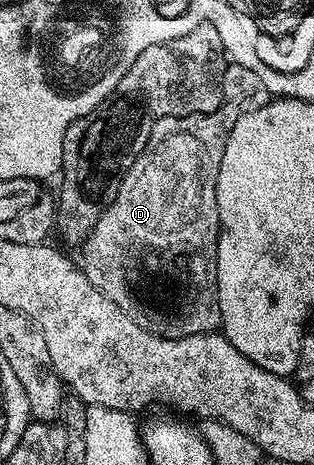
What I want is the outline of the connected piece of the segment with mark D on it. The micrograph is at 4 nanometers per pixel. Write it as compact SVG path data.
M236 62L228 65L223 78L223 103L221 106L208 115L182 115L181 117L158 119L151 126L151 132L143 151L133 161L133 165L127 170L126 175L120 179L117 197L109 205L109 209L105 209L105 213L101 213L97 225L83 240L81 269L85 273L85 277L94 287L101 289L101 293L105 293L105 297L109 297L109 301L113 301L113 305L117 305L117 309L121 309L121 313L125 313L134 323L141 325L141 329L149 329L149 333L164 335L166 339L180 339L183 335L209 335L220 330L221 313L219 312L219 290L217 289L217 241L219 240L217 173L221 169L221 156L225 154L225 141L229 141L229 133L233 129L233 125L237 125L244 110L252 107L264 107L271 102L272 98L271 92L265 89L265 81L261 81L261 77L257 77L257 73L253 73L253 69L245 69L245 65Z

